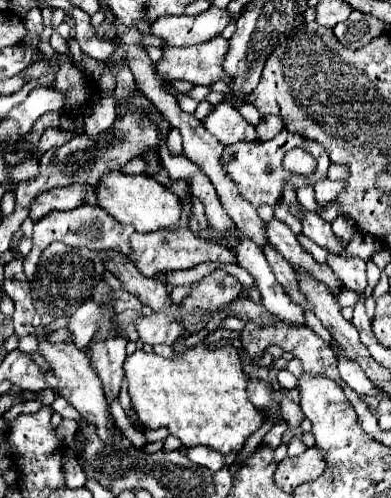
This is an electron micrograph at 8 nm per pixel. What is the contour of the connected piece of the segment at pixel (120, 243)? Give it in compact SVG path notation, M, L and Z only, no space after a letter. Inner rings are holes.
M79 205L71 211L53 211L51 215L45 215L43 219L35 221L35 233L33 233L33 249L31 255L37 257L43 253L45 247L49 247L53 241L63 241L69 247L87 247L93 251L121 251L123 255L131 255L131 245L127 243L127 239L133 235L133 227L131 225L123 225L119 221L115 221L111 215L107 215L107 211L103 211L101 207L95 205Z

